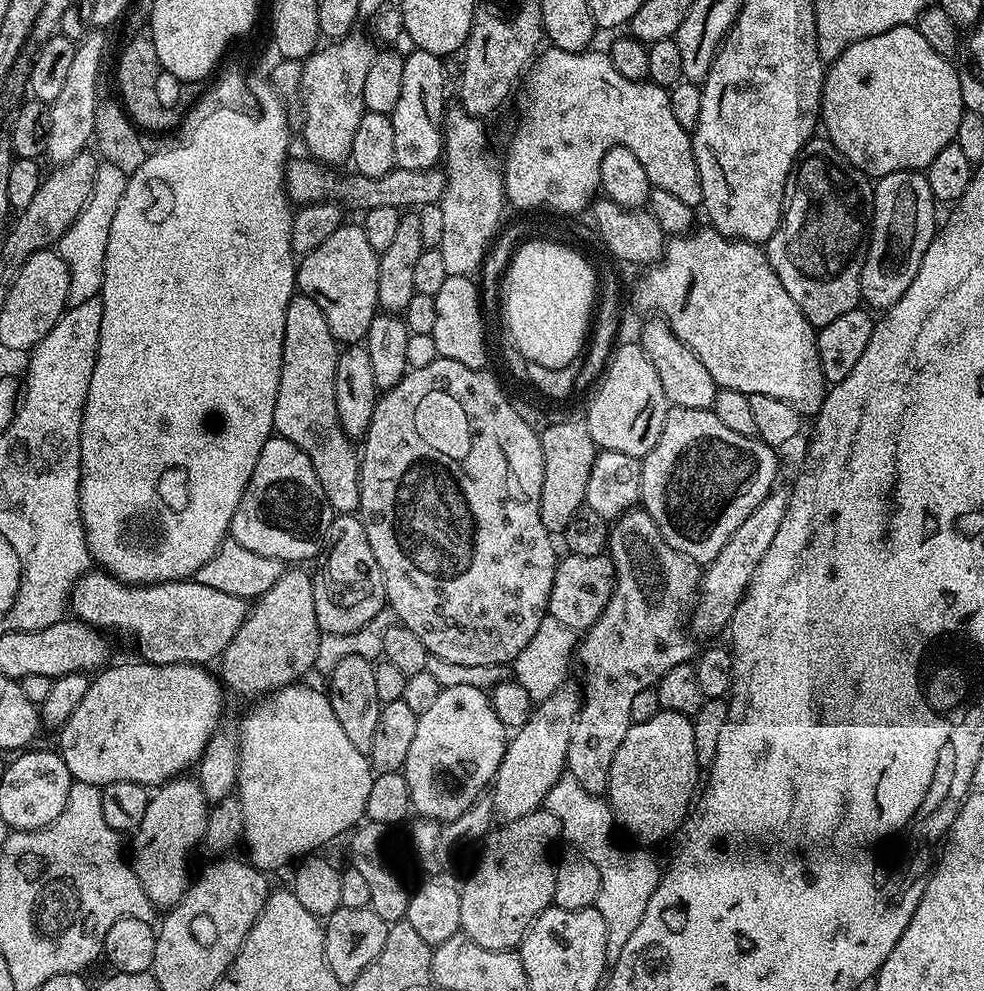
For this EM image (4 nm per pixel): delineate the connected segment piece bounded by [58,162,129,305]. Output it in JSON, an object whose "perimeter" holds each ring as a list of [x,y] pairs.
{"perimeter":[[[97,163],[94,190],[78,218],[74,218],[58,242],[59,254],[66,262],[70,274],[69,305],[81,304],[100,294],[104,281],[106,242],[110,242],[110,226],[114,226],[114,214],[118,214],[118,202],[122,202],[122,194],[126,194],[128,178],[129,173],[118,170],[118,166]]]}

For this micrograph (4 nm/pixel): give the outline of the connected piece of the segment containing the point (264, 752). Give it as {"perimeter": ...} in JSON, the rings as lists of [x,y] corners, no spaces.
{"perimeter":[[[308,682],[287,684],[253,703],[256,705],[244,716],[244,729],[238,732],[240,765],[236,792],[244,815],[243,839],[252,843],[252,867],[265,874],[271,873],[271,868],[291,865],[323,849],[336,836],[355,829],[365,819],[366,798],[370,798],[374,769],[367,755],[346,738],[327,695],[304,683]]]}

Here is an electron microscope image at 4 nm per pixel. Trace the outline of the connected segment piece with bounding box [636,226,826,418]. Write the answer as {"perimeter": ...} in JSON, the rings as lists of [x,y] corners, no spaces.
{"perimeter":[[[711,226],[703,227],[700,229],[697,227],[687,234],[673,235],[667,241],[662,259],[651,265],[645,271],[648,273],[640,280],[640,289],[636,292],[637,302],[644,308],[657,308],[660,311],[657,313],[668,323],[675,336],[700,359],[700,364],[706,366],[706,370],[710,370],[710,378],[714,378],[717,389],[729,388],[730,390],[738,390],[748,397],[754,394],[766,394],[770,398],[778,398],[782,402],[794,406],[794,410],[798,410],[801,417],[814,418],[820,413],[820,407],[826,395],[824,371],[820,365],[818,350],[816,349],[817,329],[804,317],[802,310],[794,302],[794,298],[790,298],[786,294],[786,290],[782,286],[778,274],[772,269],[772,263],[768,261],[763,247],[747,244],[744,240],[729,240],[728,237],[716,231],[715,228]]]}

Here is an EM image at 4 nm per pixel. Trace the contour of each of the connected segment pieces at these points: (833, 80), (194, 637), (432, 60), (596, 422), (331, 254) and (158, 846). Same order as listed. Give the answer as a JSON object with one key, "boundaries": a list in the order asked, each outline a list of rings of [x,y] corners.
{"boundaries":[[[[899,24],[877,36],[862,38],[827,65],[820,95],[823,131],[825,128],[833,146],[869,178],[927,169],[938,150],[955,141],[958,122],[966,111],[956,70],[957,65],[934,51],[913,25]]],[[[85,571],[76,581],[70,597],[70,612],[75,619],[83,620],[94,628],[109,630],[113,628],[124,636],[133,636],[145,661],[149,664],[199,664],[211,665],[224,655],[226,646],[238,634],[242,622],[248,617],[249,605],[234,594],[222,594],[222,590],[213,590],[202,586],[195,578],[171,580],[168,584],[145,584],[137,586],[125,584],[123,580],[113,579],[103,571]]],[[[412,50],[404,56],[402,94],[390,113],[394,122],[394,158],[397,168],[429,172],[441,163],[444,155],[442,129],[446,115],[444,104],[444,64],[441,57]]],[[[639,343],[624,344],[613,347],[608,357],[607,367],[603,375],[596,381],[591,389],[588,400],[588,413],[582,416],[582,422],[590,430],[590,438],[596,443],[597,449],[618,454],[630,454],[637,458],[648,455],[662,434],[662,426],[668,417],[670,407],[662,382],[658,378],[658,370],[650,362],[650,358],[640,347]]],[[[359,223],[340,225],[318,250],[299,261],[296,282],[299,291],[309,296],[322,310],[332,331],[332,337],[344,346],[359,344],[367,337],[370,322],[378,314],[379,255],[366,242],[366,234]]],[[[177,778],[161,784],[149,795],[146,815],[142,818],[142,826],[134,833],[132,848],[130,844],[130,863],[142,890],[148,896],[149,902],[157,909],[167,910],[173,908],[181,898],[190,883],[188,876],[188,859],[192,851],[203,841],[204,832],[208,829],[209,802],[202,794],[200,783],[195,778]]]]}

